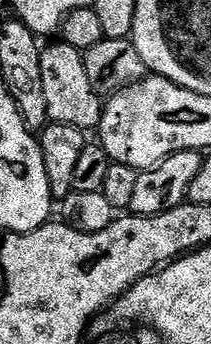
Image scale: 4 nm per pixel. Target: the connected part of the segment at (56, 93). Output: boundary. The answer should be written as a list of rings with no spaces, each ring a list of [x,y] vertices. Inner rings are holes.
[[[62,41],[51,43],[38,52],[41,69],[41,89],[45,97],[45,109],[52,123],[69,125],[84,133],[94,132],[103,116],[104,100],[93,89],[89,73],[85,69],[83,52]]]

